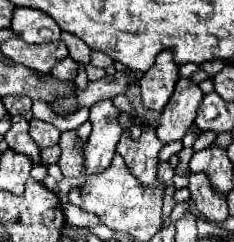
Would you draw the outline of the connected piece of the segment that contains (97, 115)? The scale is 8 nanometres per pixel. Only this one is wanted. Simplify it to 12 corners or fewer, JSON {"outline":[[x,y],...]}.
{"outline":[[112,99],[90,107],[92,133],[84,149],[86,175],[62,179],[60,191],[84,185],[112,163],[124,131]]}

